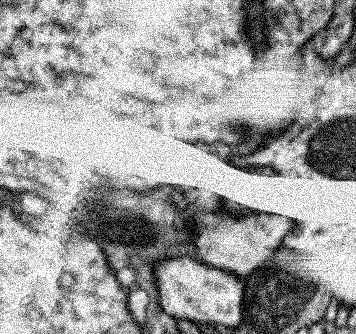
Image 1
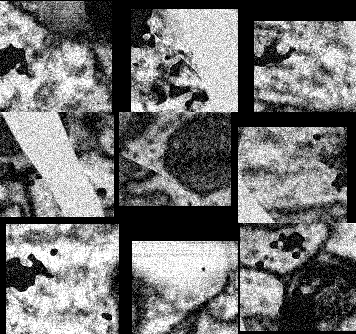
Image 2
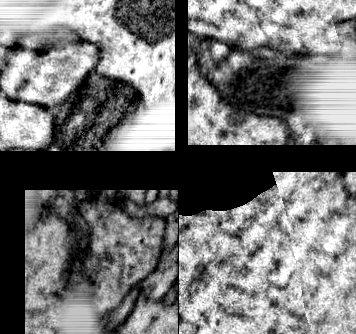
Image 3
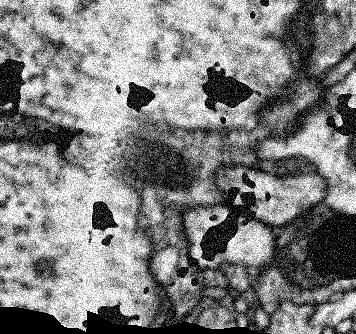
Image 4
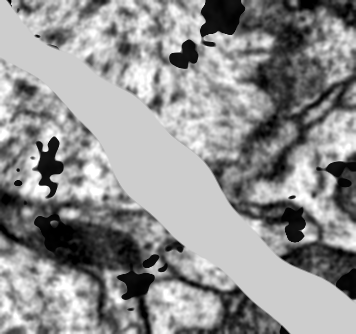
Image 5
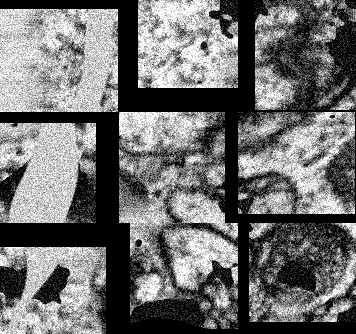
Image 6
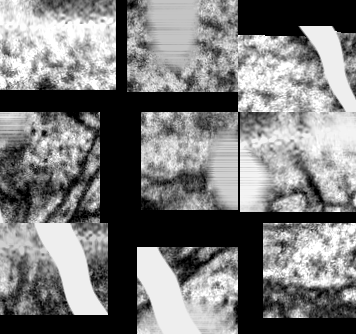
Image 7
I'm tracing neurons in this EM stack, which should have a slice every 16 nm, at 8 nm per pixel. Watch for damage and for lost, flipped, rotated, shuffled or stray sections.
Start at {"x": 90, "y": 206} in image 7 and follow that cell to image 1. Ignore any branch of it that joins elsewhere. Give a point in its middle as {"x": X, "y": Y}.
{"x": 329, "y": 41}

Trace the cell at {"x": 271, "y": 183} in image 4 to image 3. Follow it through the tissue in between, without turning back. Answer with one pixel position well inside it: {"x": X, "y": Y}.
{"x": 44, "y": 80}

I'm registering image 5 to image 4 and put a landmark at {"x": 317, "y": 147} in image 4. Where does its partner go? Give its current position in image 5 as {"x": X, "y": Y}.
{"x": 306, "y": 195}

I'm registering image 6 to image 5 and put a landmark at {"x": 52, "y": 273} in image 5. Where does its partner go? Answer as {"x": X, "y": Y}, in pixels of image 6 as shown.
{"x": 2, "y": 217}

